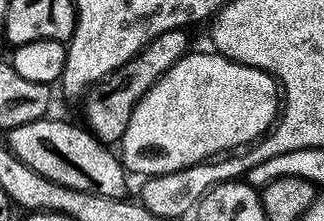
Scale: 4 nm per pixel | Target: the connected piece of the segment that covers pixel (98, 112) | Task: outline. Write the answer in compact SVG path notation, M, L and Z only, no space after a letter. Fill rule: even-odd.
M186 30L160 34L160 38L156 38L156 42L152 42L132 62L125 64L118 72L113 72L98 87L90 89L84 100L85 123L95 138L107 146L121 145L136 106L157 86L164 74L168 74L168 70L172 70L172 66L179 64L191 51L190 34Z

